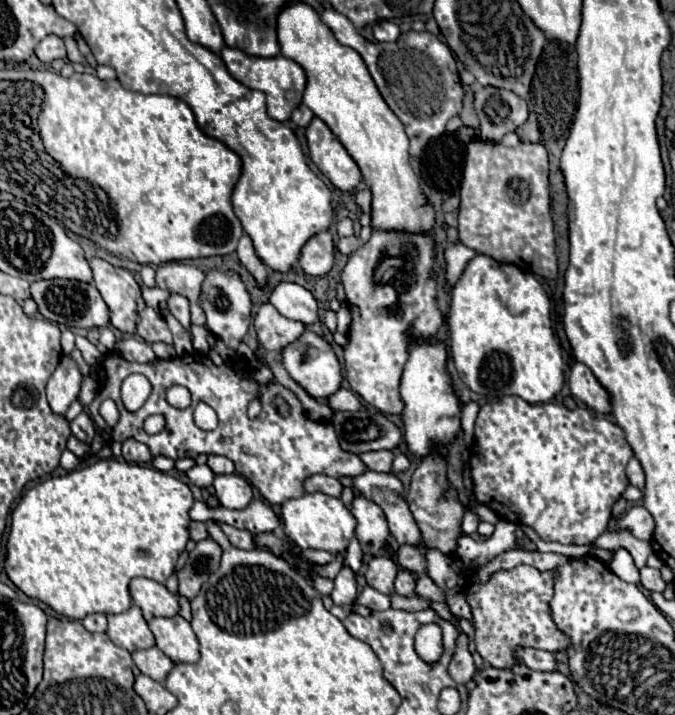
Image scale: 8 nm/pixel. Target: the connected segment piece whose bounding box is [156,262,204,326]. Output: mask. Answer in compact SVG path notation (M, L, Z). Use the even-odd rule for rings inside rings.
M168 262L168 264L158 266L158 270L156 270L156 286L158 288L178 292L190 300L192 322L196 326L204 326L204 312L198 304L198 292L200 292L202 280L204 280L202 270L182 264L182 262Z

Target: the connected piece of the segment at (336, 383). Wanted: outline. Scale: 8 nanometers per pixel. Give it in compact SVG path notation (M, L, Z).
M306 328L296 342L288 344L286 348L282 348L282 366L316 400L326 400L342 384L340 362L338 362L336 354L334 354L332 346L322 336L318 336L316 332L312 332L310 328Z

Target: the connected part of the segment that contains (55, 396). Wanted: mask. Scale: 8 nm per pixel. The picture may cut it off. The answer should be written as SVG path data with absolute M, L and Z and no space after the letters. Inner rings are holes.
M64 354L58 368L52 372L52 376L48 378L48 384L46 384L48 402L56 414L66 414L68 406L80 394L82 380L84 380L84 376L80 372L80 366L70 356Z

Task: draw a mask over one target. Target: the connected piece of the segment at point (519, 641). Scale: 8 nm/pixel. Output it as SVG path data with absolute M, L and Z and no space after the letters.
M516 566L508 572L496 572L486 584L466 584L466 600L474 614L476 650L494 668L516 664L514 648L532 646L548 652L566 650L568 638L554 626L550 616L550 598L554 572L538 572L534 566Z

